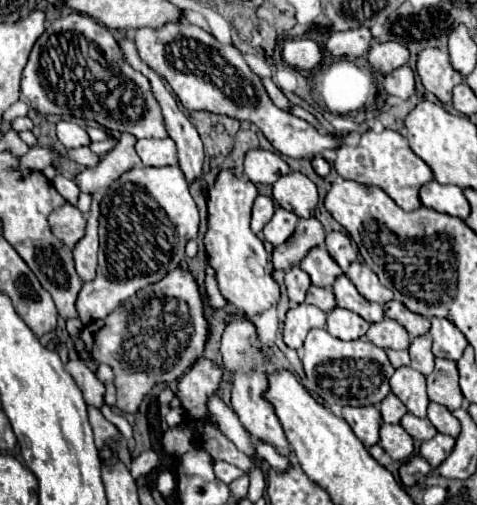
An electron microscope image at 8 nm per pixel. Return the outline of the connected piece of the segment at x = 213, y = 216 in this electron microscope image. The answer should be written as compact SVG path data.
M223 169L209 189L207 233L203 237L207 263L215 269L215 279L221 295L229 303L243 309L249 317L261 315L279 301L279 285L273 279L273 269L267 261L263 241L257 239L249 227L251 207L257 195L259 191L249 179L235 177L231 169Z

